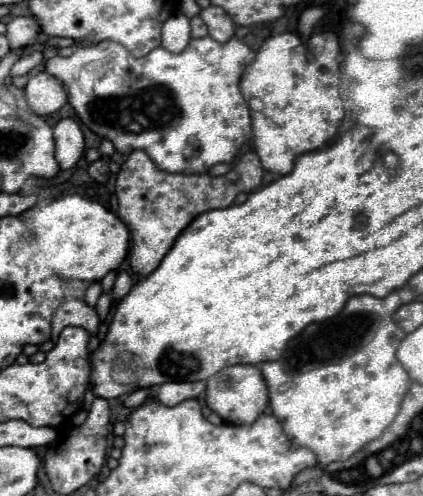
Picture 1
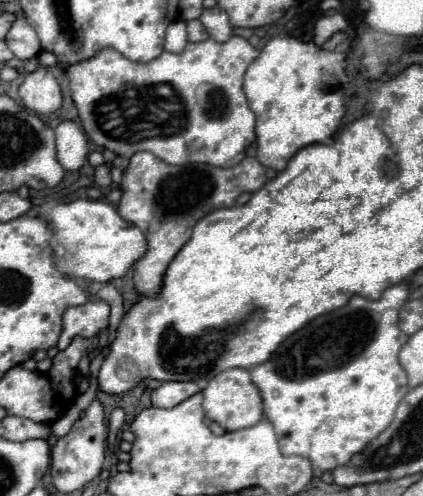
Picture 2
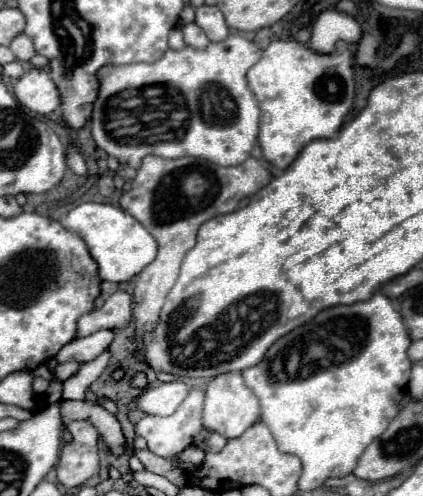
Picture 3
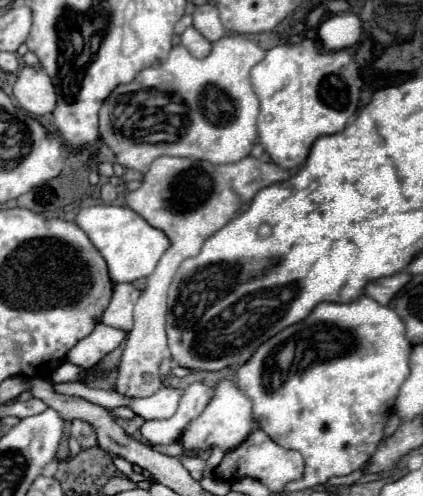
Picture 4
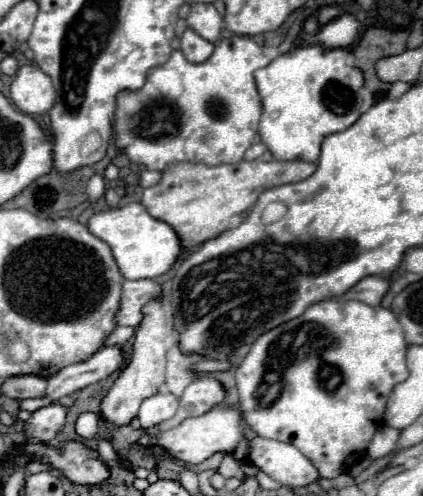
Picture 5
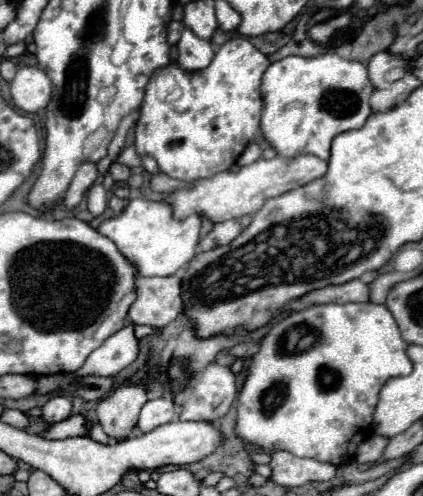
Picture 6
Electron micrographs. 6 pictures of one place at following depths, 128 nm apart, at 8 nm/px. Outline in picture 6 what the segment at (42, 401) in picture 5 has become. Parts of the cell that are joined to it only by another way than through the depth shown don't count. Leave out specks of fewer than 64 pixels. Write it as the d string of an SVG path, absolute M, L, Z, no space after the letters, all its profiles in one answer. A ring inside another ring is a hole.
M126 324L120 332L110 336L98 350L94 350L82 368L68 372L68 376L114 376L138 356L138 340L132 332L132 324Z

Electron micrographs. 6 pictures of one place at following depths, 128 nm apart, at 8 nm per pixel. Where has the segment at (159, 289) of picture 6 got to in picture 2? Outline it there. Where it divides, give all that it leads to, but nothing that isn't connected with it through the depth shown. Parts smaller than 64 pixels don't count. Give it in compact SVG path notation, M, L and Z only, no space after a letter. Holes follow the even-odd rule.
M102 300L66 308L62 316L62 334L58 340L58 350L64 350L74 336L84 336L84 338L96 336L100 330L108 326L108 316L110 316L110 306Z

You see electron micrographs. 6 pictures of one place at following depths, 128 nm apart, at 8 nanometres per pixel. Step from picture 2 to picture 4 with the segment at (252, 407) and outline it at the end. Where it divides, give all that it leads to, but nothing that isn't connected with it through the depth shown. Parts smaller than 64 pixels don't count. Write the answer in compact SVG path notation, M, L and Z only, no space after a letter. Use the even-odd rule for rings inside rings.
M220 380L212 392L212 400L204 408L204 412L188 424L188 428L180 436L180 444L188 452L198 452L202 448L220 446L224 452L236 448L246 440L246 436L252 432L254 418L252 418L252 400L240 392L234 380Z

